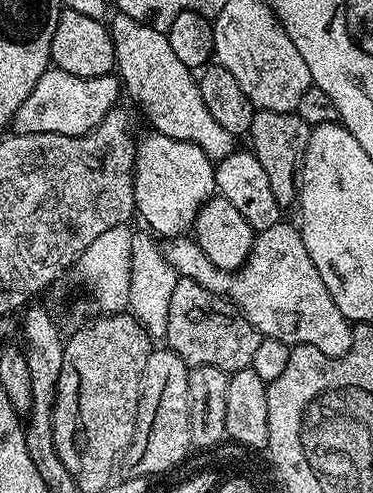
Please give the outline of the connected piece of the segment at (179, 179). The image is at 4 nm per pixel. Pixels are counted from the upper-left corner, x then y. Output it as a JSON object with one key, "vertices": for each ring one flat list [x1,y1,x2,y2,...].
{"vertices":[[149,133,137,140,134,152,134,209,155,236,182,237,193,228,196,213,215,194,215,160,188,141]]}

